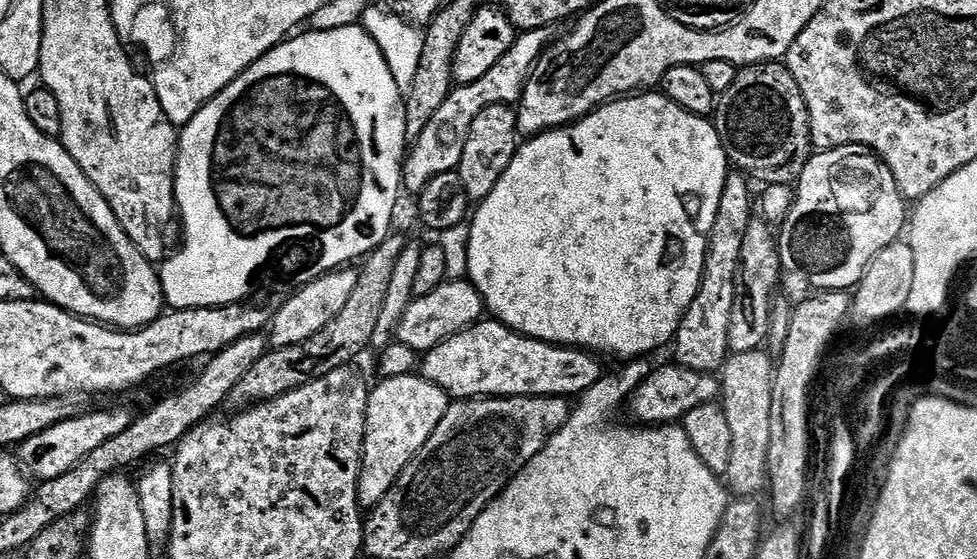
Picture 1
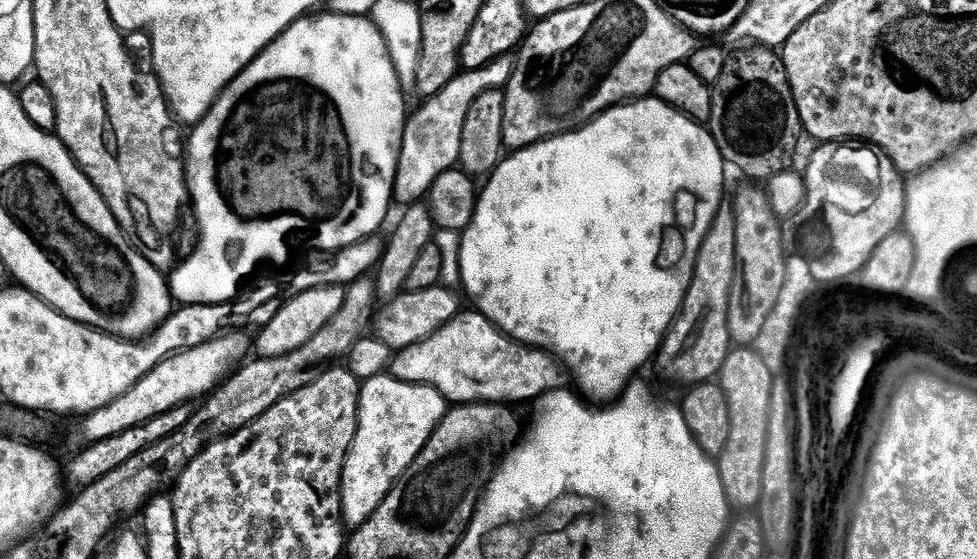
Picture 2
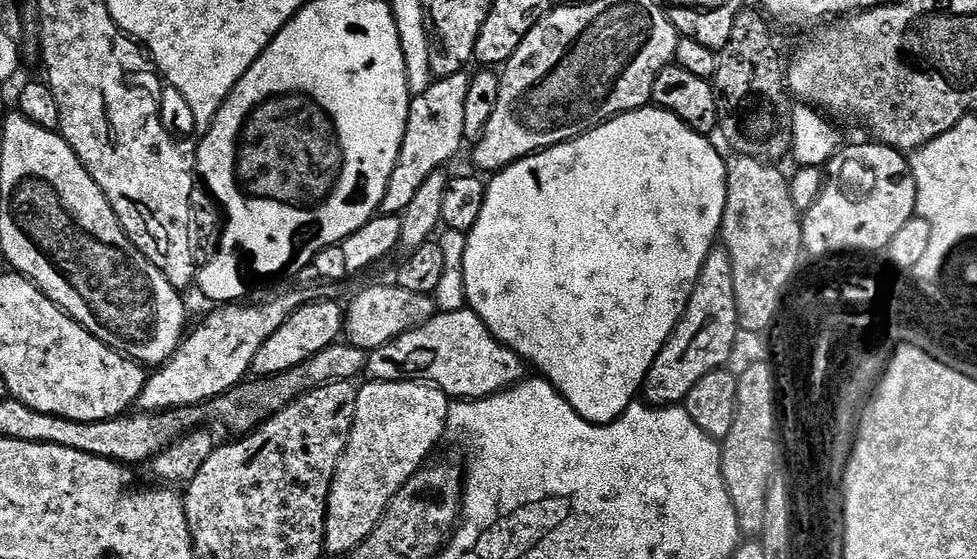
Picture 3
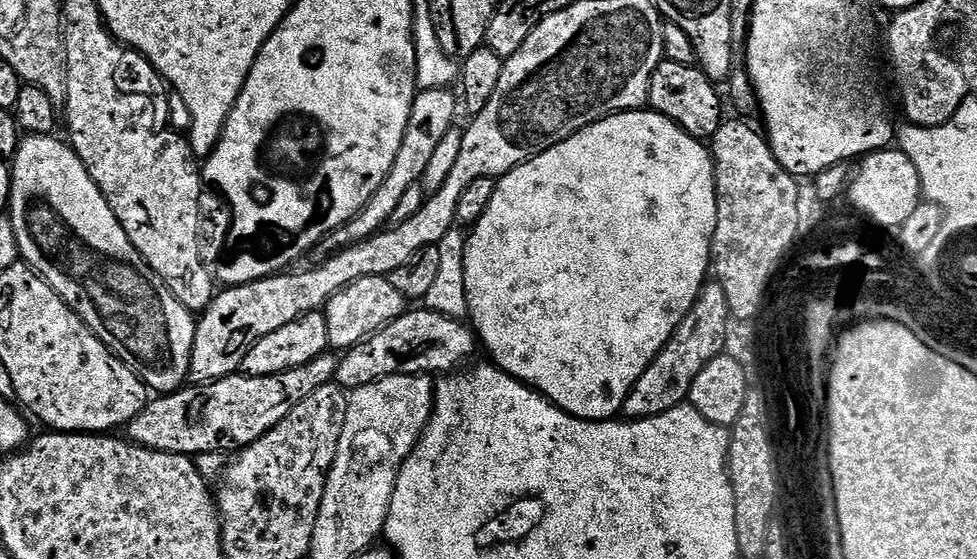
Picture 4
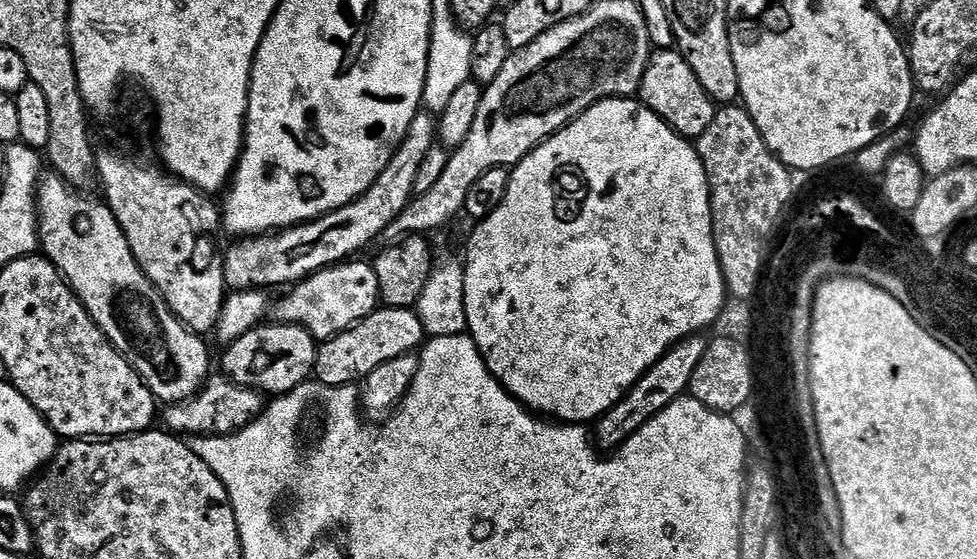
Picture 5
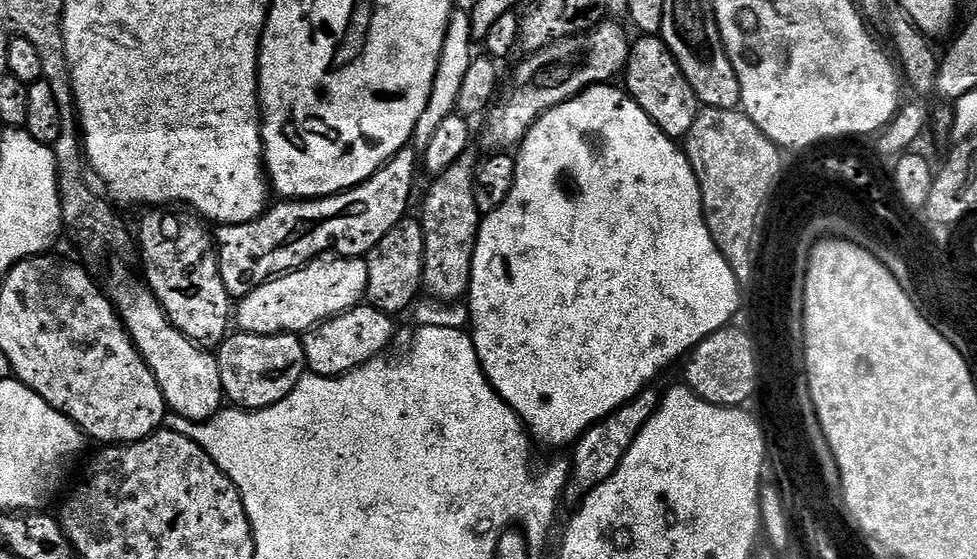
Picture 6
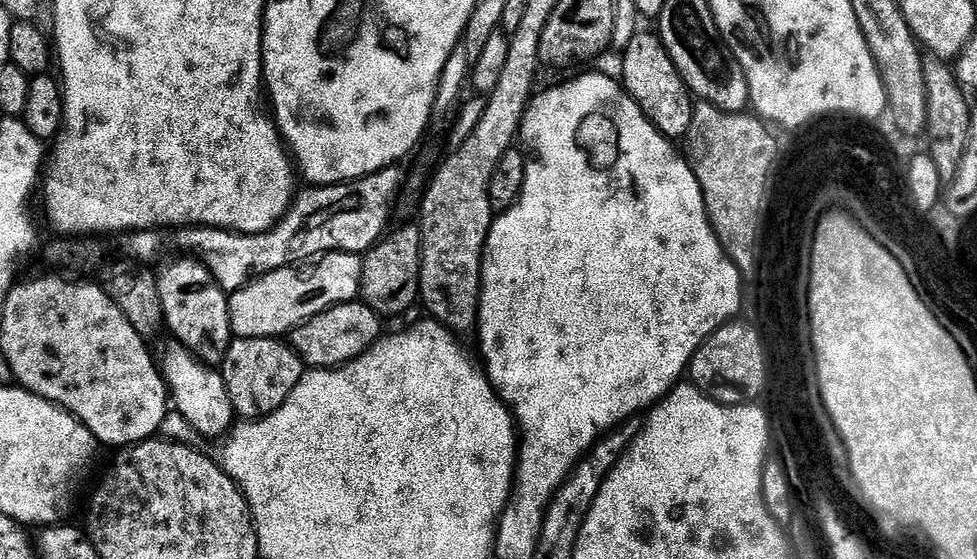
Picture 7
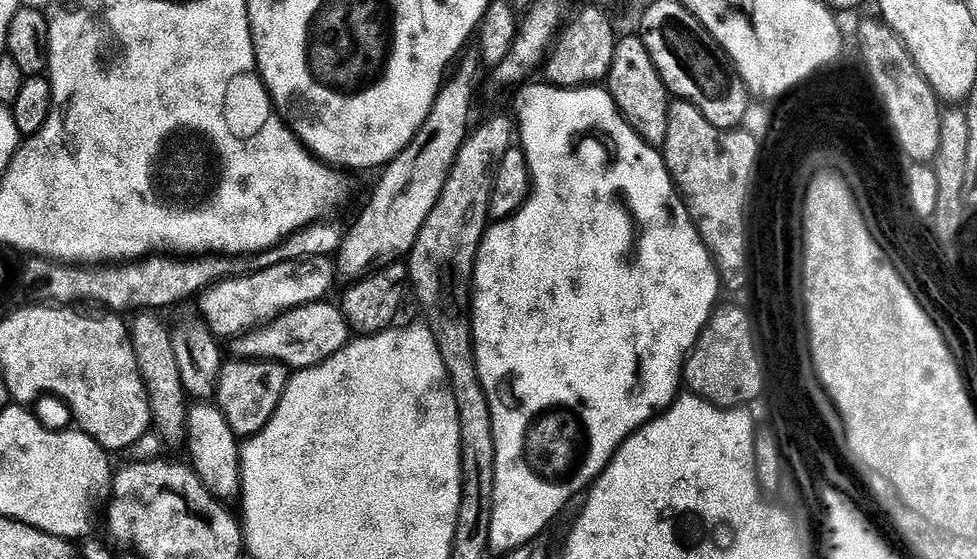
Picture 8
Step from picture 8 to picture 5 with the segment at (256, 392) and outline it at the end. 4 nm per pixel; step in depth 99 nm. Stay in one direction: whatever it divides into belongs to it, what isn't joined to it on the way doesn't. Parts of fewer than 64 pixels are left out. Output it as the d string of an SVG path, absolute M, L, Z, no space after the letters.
M271 323L254 327L227 345L222 372L233 383L261 394L294 392L316 371L318 342L301 324Z

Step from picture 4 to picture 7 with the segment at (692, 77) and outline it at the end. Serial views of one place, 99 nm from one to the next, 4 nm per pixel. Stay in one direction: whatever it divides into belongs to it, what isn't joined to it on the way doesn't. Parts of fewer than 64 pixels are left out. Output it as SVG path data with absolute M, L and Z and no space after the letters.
M652 38L644 44L645 52L639 52L636 46L630 46L622 53L624 60L624 80L622 87L644 111L656 129L669 138L687 137L692 124L694 100L688 91L688 85L672 65L668 51L659 39Z

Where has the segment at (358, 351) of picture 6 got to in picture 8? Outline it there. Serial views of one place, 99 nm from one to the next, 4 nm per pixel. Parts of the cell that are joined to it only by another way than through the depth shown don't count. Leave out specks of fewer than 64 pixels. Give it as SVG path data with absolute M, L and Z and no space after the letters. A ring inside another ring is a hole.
M329 302L307 304L301 308L282 314L271 324L247 333L247 355L262 360L276 360L288 365L289 369L313 368L326 358L338 354L350 339L350 323L344 315L343 307L336 308ZM349 332L349 333L348 333Z

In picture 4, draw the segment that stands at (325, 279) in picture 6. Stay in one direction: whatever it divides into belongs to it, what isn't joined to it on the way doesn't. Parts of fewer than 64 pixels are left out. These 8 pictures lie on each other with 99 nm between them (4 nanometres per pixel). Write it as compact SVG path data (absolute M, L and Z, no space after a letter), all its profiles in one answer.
M389 277L358 278L358 282L331 296L322 309L328 319L328 343L336 350L350 349L363 340L369 340L378 330L398 319L405 310L405 298L394 290Z

